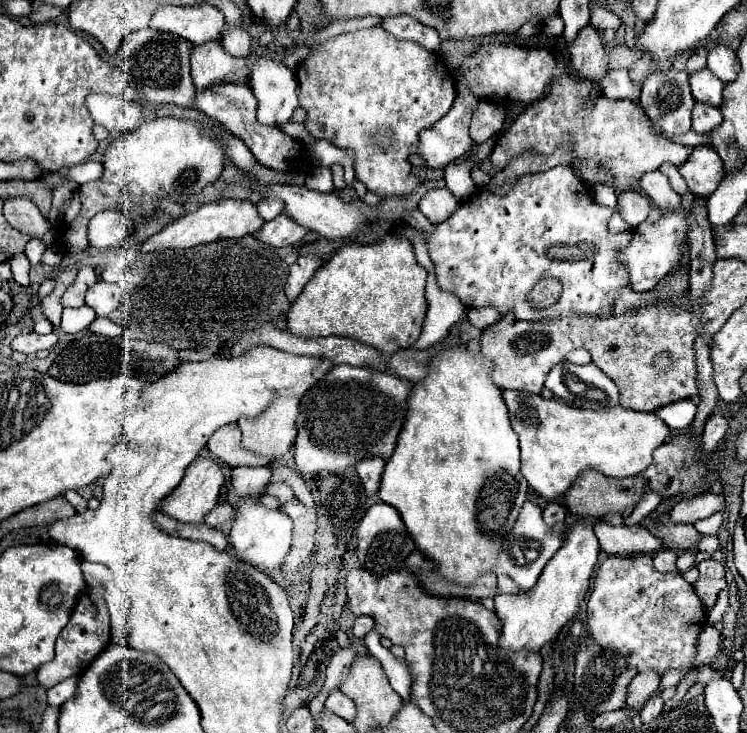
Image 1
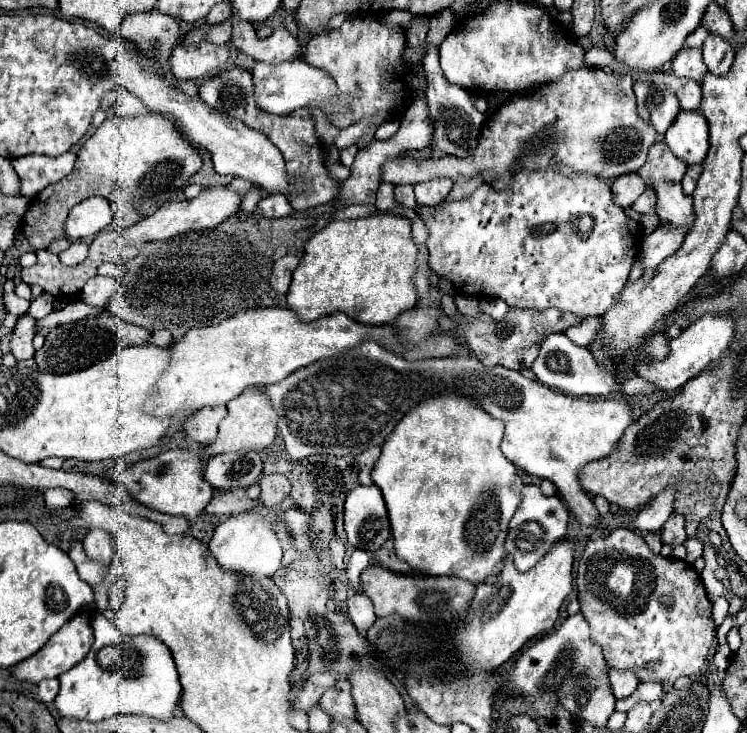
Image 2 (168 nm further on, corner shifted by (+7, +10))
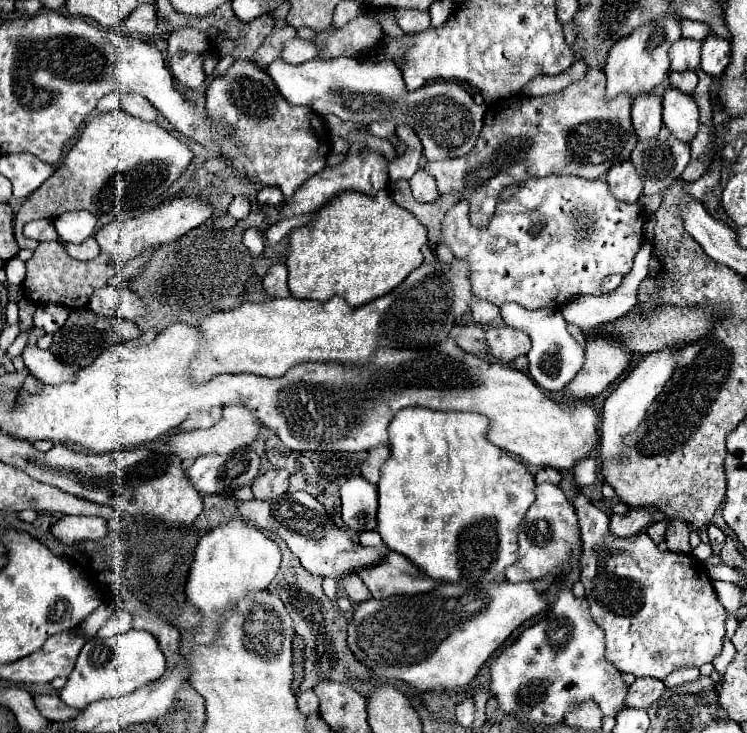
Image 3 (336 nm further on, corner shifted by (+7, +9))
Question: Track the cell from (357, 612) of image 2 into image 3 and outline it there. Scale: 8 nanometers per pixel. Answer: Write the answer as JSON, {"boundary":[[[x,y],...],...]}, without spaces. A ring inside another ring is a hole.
{"boundary":[[[352,572],[352,574],[348,574],[348,576],[344,576],[344,578],[342,578],[342,588],[346,590],[348,598],[350,598],[354,604],[364,602],[366,598],[370,598],[370,596],[372,596],[372,594],[370,594],[370,590],[366,588],[366,584],[360,580],[360,576],[358,576],[356,572]]]}

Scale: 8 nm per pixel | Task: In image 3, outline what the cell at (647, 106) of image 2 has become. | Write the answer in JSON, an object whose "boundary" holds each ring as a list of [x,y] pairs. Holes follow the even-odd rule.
{"boundary":[[[656,94],[634,98],[632,126],[638,136],[638,142],[658,136],[658,130],[662,128],[662,100]]]}

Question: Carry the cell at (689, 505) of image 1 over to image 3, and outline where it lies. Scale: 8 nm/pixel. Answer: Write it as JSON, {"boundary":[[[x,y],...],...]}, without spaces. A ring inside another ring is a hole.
{"boundary":[[[632,508],[628,514],[612,514],[610,516],[610,532],[614,536],[626,538],[642,532],[648,524],[664,520],[664,514],[654,508]]]}

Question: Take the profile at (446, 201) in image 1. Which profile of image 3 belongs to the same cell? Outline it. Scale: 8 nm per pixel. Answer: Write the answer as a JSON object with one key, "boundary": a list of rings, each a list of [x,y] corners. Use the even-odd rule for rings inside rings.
{"boundary":[[[418,168],[416,174],[410,178],[410,188],[418,202],[434,202],[440,196],[436,180],[424,168]]]}

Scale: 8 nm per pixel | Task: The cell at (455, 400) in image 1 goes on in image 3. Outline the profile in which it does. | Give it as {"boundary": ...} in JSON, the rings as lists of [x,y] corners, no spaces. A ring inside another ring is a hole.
{"boundary":[[[404,408],[400,410],[394,420],[390,422],[390,458],[382,466],[382,478],[378,482],[378,500],[380,508],[377,513],[377,531],[380,532],[384,544],[392,548],[394,552],[406,556],[414,566],[424,570],[430,578],[452,582],[460,586],[482,586],[488,582],[494,582],[498,576],[504,574],[504,570],[518,560],[518,538],[516,528],[522,522],[526,510],[534,502],[534,476],[528,472],[528,468],[512,458],[510,454],[502,452],[498,446],[488,442],[486,438],[486,418],[482,414],[474,412],[442,412],[442,410],[430,410],[430,408]]]}

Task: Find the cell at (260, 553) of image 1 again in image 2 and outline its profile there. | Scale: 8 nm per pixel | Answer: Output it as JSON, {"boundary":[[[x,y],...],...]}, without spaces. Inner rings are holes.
{"boundary":[[[252,509],[252,511],[230,515],[226,521],[222,521],[216,527],[212,541],[208,543],[210,553],[224,569],[272,577],[274,571],[280,567],[280,559],[282,559],[280,543],[272,529],[272,521],[274,517],[264,509]]]}

